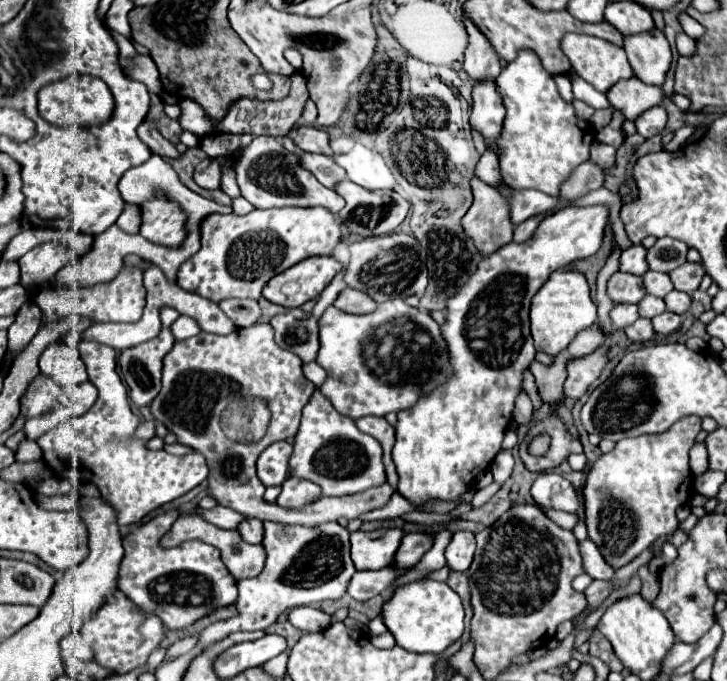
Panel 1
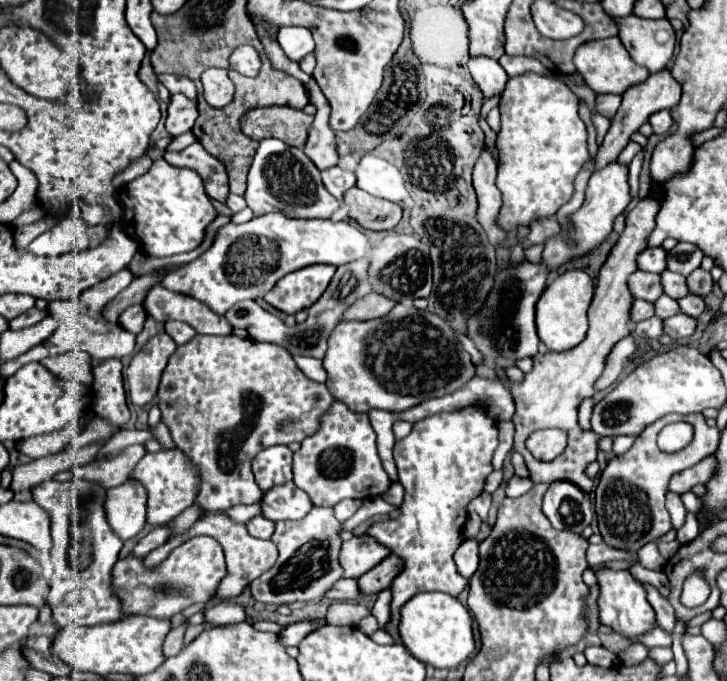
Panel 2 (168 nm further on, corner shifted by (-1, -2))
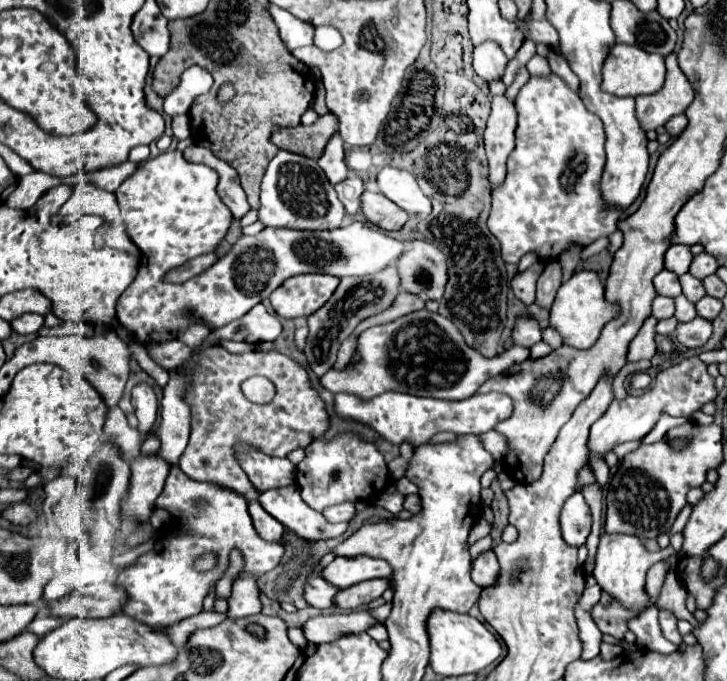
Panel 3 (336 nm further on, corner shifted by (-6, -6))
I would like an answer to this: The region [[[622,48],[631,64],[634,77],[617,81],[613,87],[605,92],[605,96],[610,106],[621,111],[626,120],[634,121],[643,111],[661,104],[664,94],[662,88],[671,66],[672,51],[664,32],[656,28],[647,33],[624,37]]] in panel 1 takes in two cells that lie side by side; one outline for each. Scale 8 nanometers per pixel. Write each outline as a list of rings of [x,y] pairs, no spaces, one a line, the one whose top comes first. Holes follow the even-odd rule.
[[[662,30],[624,37],[627,59],[634,76],[642,83],[663,88],[671,66],[672,51]]]
[[[635,76],[617,81],[605,92],[610,106],[621,111],[628,121],[634,121],[643,111],[660,105],[663,94],[662,88],[642,83]]]

